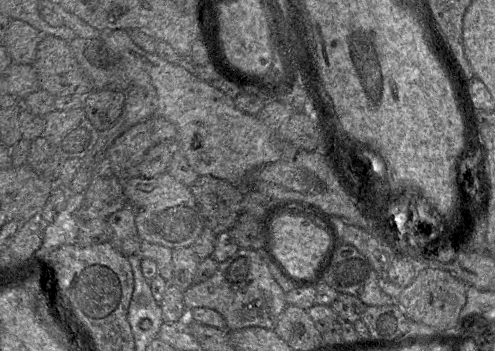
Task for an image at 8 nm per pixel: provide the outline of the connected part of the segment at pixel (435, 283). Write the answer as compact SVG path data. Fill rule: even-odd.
M420 267L414 280L402 288L395 300L411 320L433 326L439 330L454 329L459 326L459 313L466 303L467 284L451 272Z

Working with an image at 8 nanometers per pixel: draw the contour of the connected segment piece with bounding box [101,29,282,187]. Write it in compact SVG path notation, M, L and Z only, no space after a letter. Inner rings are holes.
M116 29L107 32L101 32L101 37L104 42L110 47L114 52L116 52L125 67L125 71L129 79L131 80L131 86L138 86L144 88L148 93L150 93L154 97L155 104L155 115L162 117L163 119L173 123L177 129L177 145L173 149L178 149L184 157L187 159L191 168L199 175L199 176L212 176L218 179L225 180L231 183L234 186L244 186L248 182L248 173L257 169L261 166L264 166L268 163L273 163L280 160L281 153L281 141L276 136L275 132L273 132L269 127L267 127L262 121L260 121L256 116L248 115L240 110L238 110L234 104L234 100L227 95L225 95L220 90L212 87L209 83L197 78L193 74L189 73L183 67L172 64L164 59L160 58L156 53L148 53L138 47L130 38L128 31L124 29Z

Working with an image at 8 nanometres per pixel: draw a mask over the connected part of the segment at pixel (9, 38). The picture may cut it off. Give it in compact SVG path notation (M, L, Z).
M11 20L7 27L3 46L14 64L32 65L43 34L22 20Z

